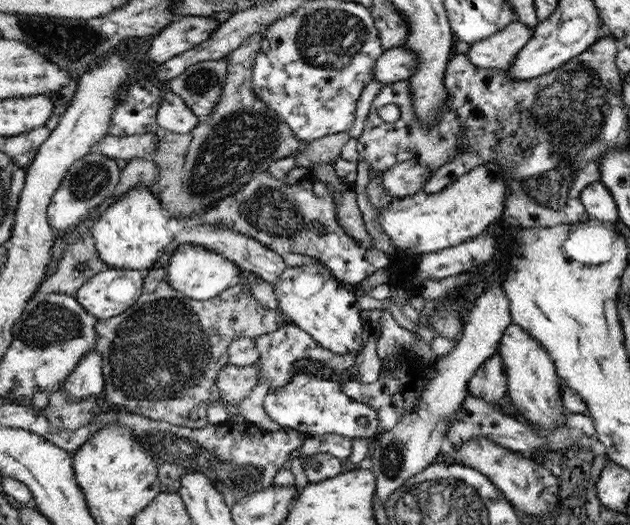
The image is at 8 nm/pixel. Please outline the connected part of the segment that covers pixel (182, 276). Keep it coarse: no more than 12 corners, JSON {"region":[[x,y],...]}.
{"region":[[181,244],[168,284],[202,301],[239,284],[233,260]]}

